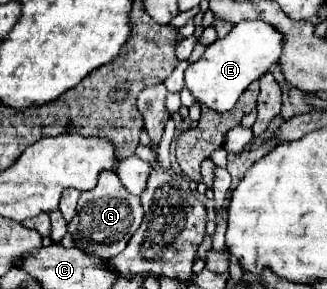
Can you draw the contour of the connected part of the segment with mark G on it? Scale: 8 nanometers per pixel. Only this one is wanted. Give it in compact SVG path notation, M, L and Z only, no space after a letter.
M103 171L95 189L81 193L77 215L69 221L67 231L75 239L75 247L81 247L87 255L99 257L101 261L113 259L119 255L143 219L143 207L137 195L131 195L121 185L119 177L111 171Z

